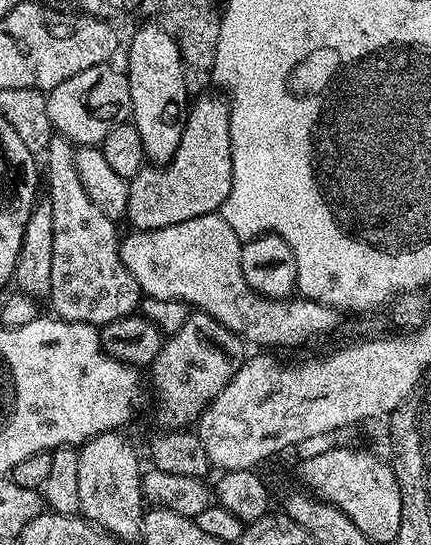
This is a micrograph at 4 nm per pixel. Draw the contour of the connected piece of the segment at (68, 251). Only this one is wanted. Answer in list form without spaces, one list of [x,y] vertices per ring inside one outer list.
[[[62,136],[52,137],[45,151],[45,190],[49,192],[47,198],[53,208],[53,284],[49,305],[55,309],[52,310],[54,317],[65,322],[84,322],[101,328],[113,320],[136,313],[141,306],[141,291],[119,255],[121,234],[115,231],[116,219],[105,216],[105,212],[89,200],[89,192],[85,192],[85,184],[81,184],[77,176],[75,151],[76,147]]]

